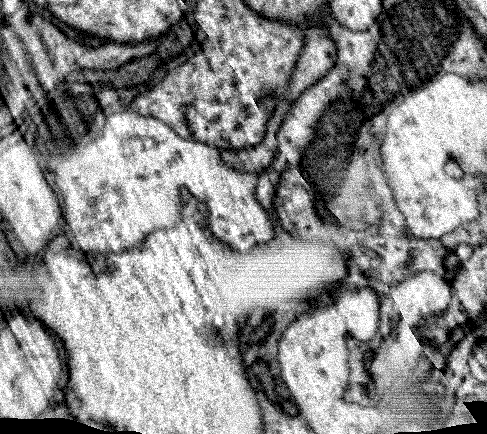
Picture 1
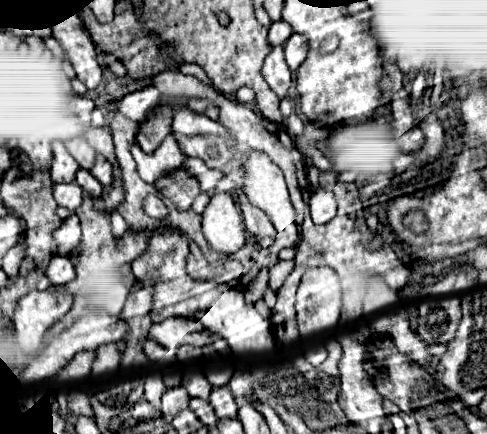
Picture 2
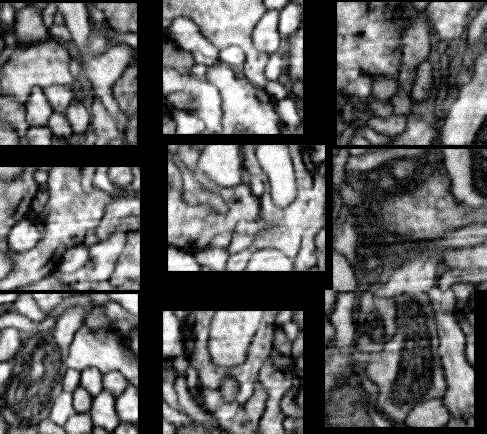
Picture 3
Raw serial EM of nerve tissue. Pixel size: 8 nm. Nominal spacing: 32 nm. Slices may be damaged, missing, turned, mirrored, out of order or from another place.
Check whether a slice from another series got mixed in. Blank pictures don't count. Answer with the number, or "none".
1

